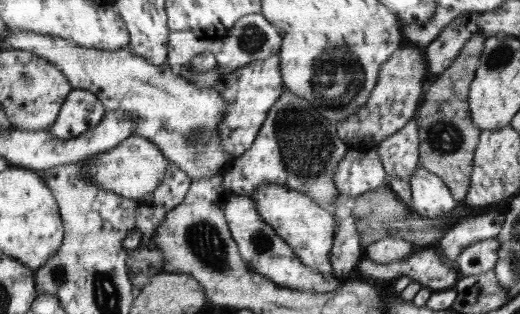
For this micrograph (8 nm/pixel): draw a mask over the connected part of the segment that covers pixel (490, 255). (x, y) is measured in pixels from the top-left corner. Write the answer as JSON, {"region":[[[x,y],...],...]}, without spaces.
{"region":[[[489,238],[468,246],[456,260],[455,264],[462,277],[471,277],[494,271],[499,258],[500,240]]]}

